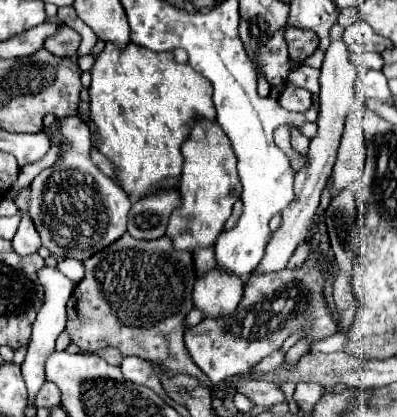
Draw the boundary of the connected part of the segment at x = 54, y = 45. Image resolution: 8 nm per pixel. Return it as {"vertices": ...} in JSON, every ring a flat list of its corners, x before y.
{"vertices":[[63,26,63,28,57,32,57,36,49,38,49,40,45,42,45,48,47,48,53,56,71,58,71,56,75,56,79,44,81,44,81,36,79,36,73,28]]}

